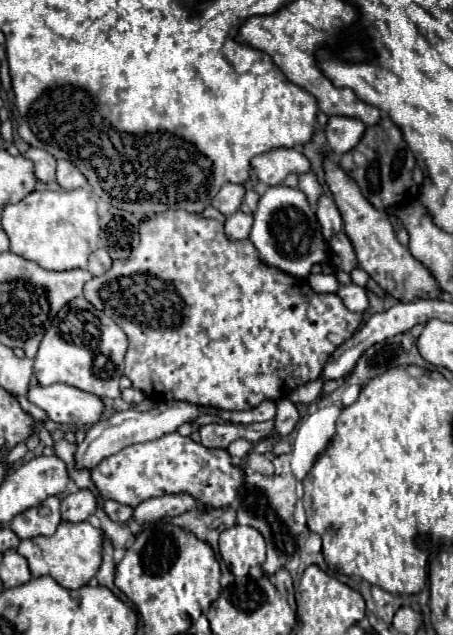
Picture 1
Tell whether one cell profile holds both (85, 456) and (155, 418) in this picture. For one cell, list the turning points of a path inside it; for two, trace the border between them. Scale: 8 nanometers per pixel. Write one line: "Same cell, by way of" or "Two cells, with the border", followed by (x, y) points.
Same cell, by way of (119, 431)

